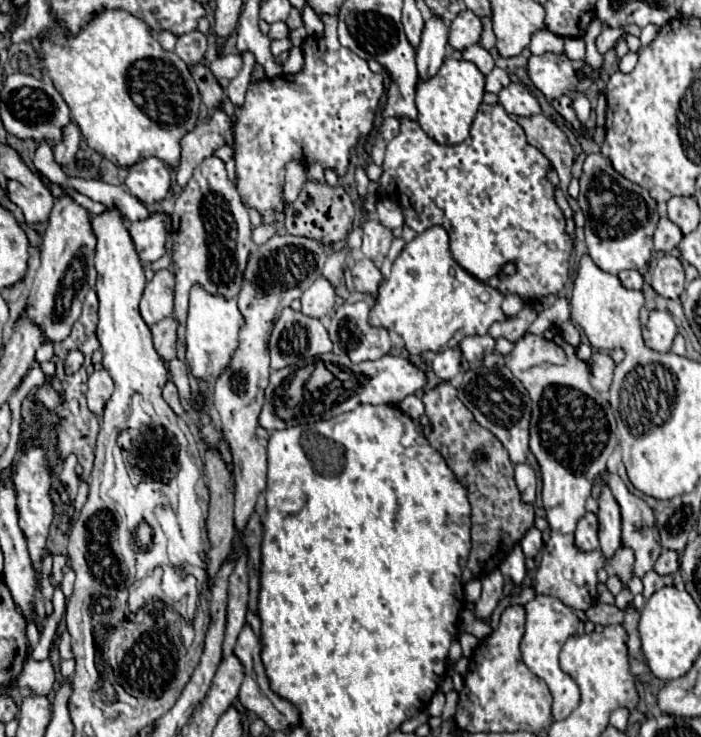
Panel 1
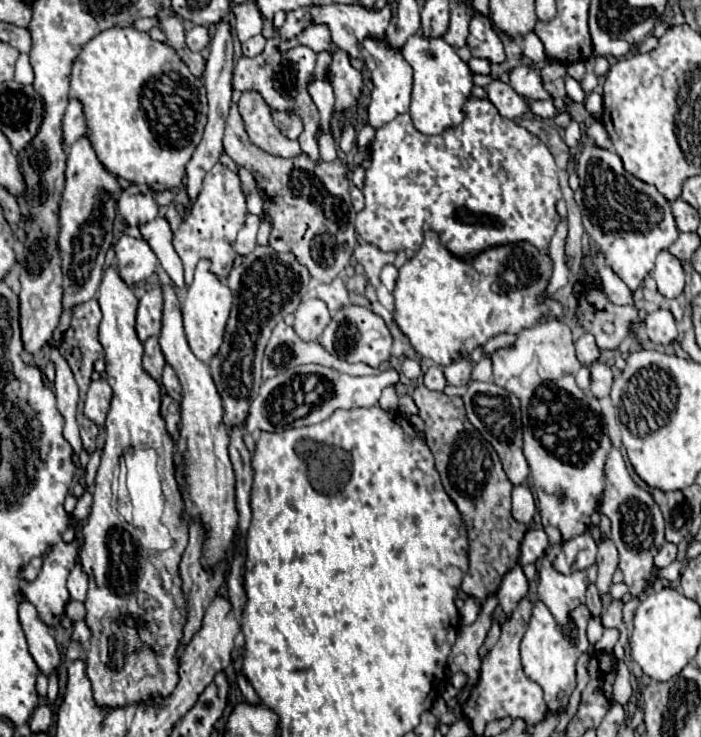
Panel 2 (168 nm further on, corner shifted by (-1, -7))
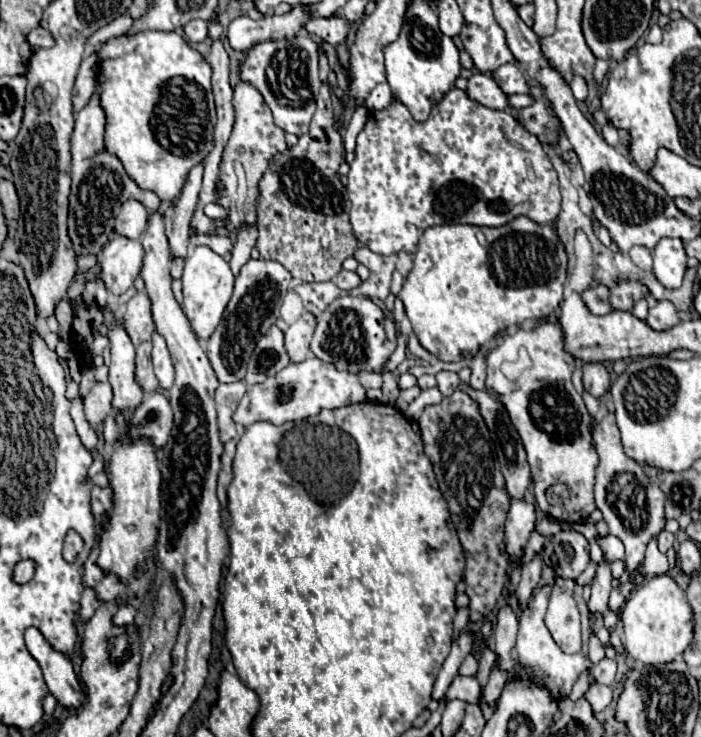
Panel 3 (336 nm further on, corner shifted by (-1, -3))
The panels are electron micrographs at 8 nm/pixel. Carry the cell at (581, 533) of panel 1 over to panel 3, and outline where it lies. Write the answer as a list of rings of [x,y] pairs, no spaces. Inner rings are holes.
[[[558,532],[552,536],[558,572],[562,578],[578,578],[590,562],[588,540],[580,532]]]

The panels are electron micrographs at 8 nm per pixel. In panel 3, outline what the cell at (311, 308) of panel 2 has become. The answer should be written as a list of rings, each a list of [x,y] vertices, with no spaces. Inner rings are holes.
[[[306,312],[284,332],[284,348],[290,356],[290,362],[298,364],[310,356],[308,346],[310,346],[314,328],[316,328],[316,320],[310,312]]]

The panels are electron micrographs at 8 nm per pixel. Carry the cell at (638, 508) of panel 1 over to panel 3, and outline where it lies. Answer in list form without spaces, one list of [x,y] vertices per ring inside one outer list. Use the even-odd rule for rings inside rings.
[[[608,412],[598,422],[592,436],[596,442],[596,452],[600,456],[600,464],[596,468],[596,484],[594,484],[596,506],[604,514],[604,522],[608,524],[610,534],[624,542],[626,546],[624,564],[626,564],[626,570],[632,572],[644,560],[644,552],[652,536],[658,534],[666,524],[664,494],[660,488],[650,484],[648,476],[642,470],[642,464],[624,454],[620,432],[618,432],[612,412]]]

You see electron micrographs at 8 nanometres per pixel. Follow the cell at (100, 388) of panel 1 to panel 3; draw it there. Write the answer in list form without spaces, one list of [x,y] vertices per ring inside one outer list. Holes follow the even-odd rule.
[[[96,382],[90,394],[84,398],[86,418],[92,426],[98,426],[112,412],[112,388],[108,382]]]

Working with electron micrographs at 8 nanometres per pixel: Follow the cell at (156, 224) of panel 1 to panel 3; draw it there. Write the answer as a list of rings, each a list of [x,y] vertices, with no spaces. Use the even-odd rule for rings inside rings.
[[[116,236],[100,252],[100,282],[108,292],[120,296],[124,294],[142,266],[142,244],[136,240],[126,240]]]

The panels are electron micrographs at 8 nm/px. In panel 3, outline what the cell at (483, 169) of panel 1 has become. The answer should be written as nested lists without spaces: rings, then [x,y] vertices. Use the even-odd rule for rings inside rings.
[[[450,88],[442,100],[438,100],[438,104],[432,108],[430,116],[426,122],[416,122],[408,108],[404,104],[392,102],[390,106],[386,106],[384,110],[376,110],[370,112],[364,128],[360,130],[358,138],[356,138],[356,150],[354,150],[354,160],[350,164],[350,172],[348,172],[348,198],[350,198],[350,224],[354,230],[354,236],[360,240],[360,244],[368,246],[372,252],[382,254],[382,256],[390,256],[390,254],[398,254],[398,252],[408,252],[414,254],[418,238],[422,236],[422,232],[430,226],[438,226],[438,224],[474,224],[474,226],[502,226],[508,220],[512,220],[518,214],[528,214],[534,222],[538,224],[548,224],[554,222],[558,212],[560,212],[560,188],[558,188],[558,176],[556,170],[548,158],[548,154],[544,152],[542,144],[538,144],[536,136],[530,136],[530,132],[526,132],[514,116],[510,116],[504,110],[492,110],[486,108],[474,100],[470,100],[466,96],[464,90],[458,88]]]

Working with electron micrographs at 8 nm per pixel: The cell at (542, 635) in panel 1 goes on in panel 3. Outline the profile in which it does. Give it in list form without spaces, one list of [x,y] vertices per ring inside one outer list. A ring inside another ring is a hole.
[[[576,584],[574,588],[574,597],[578,602],[580,614],[582,614],[582,650],[576,654],[564,654],[556,642],[552,640],[548,628],[544,626],[544,614],[546,614],[546,604],[548,604],[548,596],[550,596],[552,586],[542,586],[540,590],[534,592],[532,600],[528,602],[528,606],[522,610],[520,614],[520,630],[518,630],[518,638],[516,638],[516,658],[520,662],[522,668],[532,670],[552,692],[552,696],[556,700],[564,700],[568,698],[568,694],[572,692],[574,682],[578,680],[578,676],[590,668],[590,660],[588,660],[588,636],[590,636],[590,622],[588,622],[588,610],[586,610],[586,602],[582,598],[582,586]]]

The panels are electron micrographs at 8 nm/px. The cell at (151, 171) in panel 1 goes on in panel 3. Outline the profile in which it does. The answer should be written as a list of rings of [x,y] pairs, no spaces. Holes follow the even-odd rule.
[[[128,200],[126,204],[122,204],[120,214],[116,216],[114,232],[130,240],[140,240],[142,232],[146,230],[146,220],[148,210],[138,200]]]

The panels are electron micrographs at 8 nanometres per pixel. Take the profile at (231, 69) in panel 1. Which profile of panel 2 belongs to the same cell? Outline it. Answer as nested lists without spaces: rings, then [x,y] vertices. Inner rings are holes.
[[[270,38],[266,42],[264,52],[256,58],[242,56],[234,68],[232,86],[234,86],[234,90],[240,90],[240,92],[258,90],[270,108],[286,108],[286,110],[302,116],[304,132],[300,136],[300,148],[312,162],[320,162],[318,144],[316,144],[316,130],[320,126],[320,118],[318,118],[318,110],[306,90],[306,84],[310,82],[310,78],[314,74],[316,52],[310,50],[308,46],[296,46],[290,52],[284,52],[284,58],[282,58],[282,54],[278,52],[278,42],[280,42],[280,38]]]

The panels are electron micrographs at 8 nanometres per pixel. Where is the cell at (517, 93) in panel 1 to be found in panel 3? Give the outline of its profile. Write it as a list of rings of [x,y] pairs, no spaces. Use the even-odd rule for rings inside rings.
[[[482,72],[472,74],[468,78],[466,94],[486,108],[496,108],[496,110],[508,108],[508,96],[498,88],[498,84],[494,84],[494,78],[490,74]]]

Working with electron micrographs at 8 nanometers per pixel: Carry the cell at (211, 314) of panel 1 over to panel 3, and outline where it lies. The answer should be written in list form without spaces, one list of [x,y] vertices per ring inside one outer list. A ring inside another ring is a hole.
[[[194,246],[184,262],[182,270],[182,292],[184,292],[184,314],[188,322],[192,324],[192,330],[196,332],[198,338],[206,340],[212,336],[214,328],[218,326],[224,308],[232,296],[232,286],[234,286],[234,276],[230,272],[228,262],[212,252],[208,246]]]

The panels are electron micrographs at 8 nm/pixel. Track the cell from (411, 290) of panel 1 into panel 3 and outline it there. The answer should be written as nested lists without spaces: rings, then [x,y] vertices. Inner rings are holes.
[[[516,216],[512,222],[498,228],[468,224],[432,226],[420,236],[414,254],[414,268],[410,270],[398,298],[404,302],[420,344],[442,362],[460,362],[470,354],[474,356],[478,348],[486,346],[500,330],[518,326],[530,318],[550,316],[562,300],[566,270],[566,250],[552,222],[536,224],[528,216]]]

